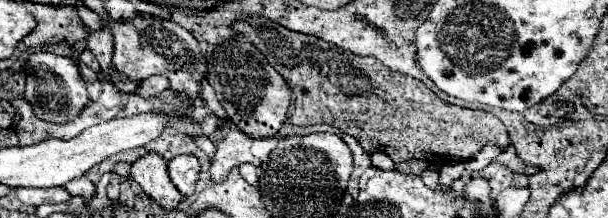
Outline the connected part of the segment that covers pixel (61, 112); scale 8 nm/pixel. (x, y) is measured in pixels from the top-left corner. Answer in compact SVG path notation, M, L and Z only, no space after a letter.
M35 52L25 62L25 76L27 76L25 98L33 104L35 116L47 122L63 124L63 122L73 120L85 108L89 100L77 62L71 58L65 58L53 52Z

